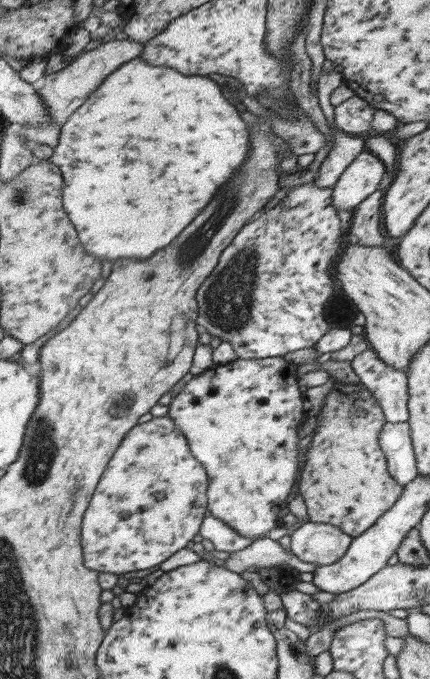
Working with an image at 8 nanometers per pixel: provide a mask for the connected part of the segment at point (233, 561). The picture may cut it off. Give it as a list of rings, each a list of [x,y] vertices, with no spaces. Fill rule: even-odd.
[[[268,537],[256,539],[250,546],[231,553],[231,557],[225,560],[225,565],[232,572],[244,572],[245,570],[258,570],[259,568],[270,568],[280,563],[288,563],[302,572],[315,572],[315,564],[304,562],[296,558],[294,552],[286,551],[275,540]]]

